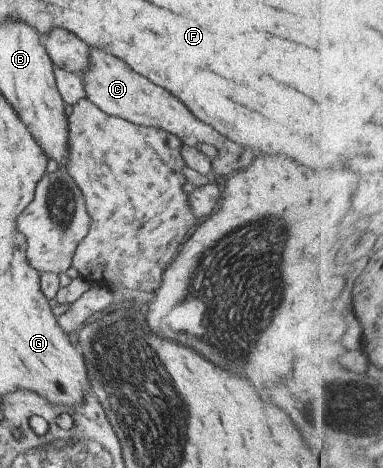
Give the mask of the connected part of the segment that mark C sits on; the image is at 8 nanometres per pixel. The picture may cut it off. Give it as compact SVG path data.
M89 48L91 67L85 73L80 73L83 78L86 98L91 100L103 113L117 117L135 125L154 127L165 130L167 133L177 136L182 143L195 147L201 142L210 144L216 149L216 156L211 160L211 176L226 176L234 170L246 168L252 158L252 150L246 150L246 162L238 162L242 156L242 146L232 144L230 140L222 138L216 130L196 120L188 108L176 100L172 94L168 94L162 88L156 88L147 78L134 72L124 62L100 49Z

